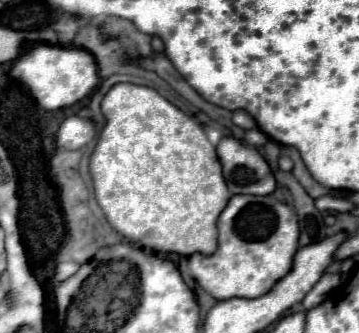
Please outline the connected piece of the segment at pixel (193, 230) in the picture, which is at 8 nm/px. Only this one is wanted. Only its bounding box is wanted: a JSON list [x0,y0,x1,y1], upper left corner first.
[89,82,231,256]

